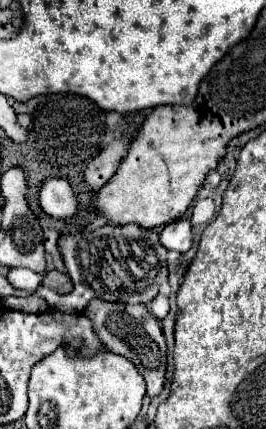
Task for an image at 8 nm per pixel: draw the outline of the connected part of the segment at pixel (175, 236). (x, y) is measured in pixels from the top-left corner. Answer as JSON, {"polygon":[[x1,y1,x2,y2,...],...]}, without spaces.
{"polygon":[[177,220,177,222,167,224,159,234,159,242,167,250,175,250,175,252,185,254,191,248,191,242,193,242,191,222,189,220]]}

